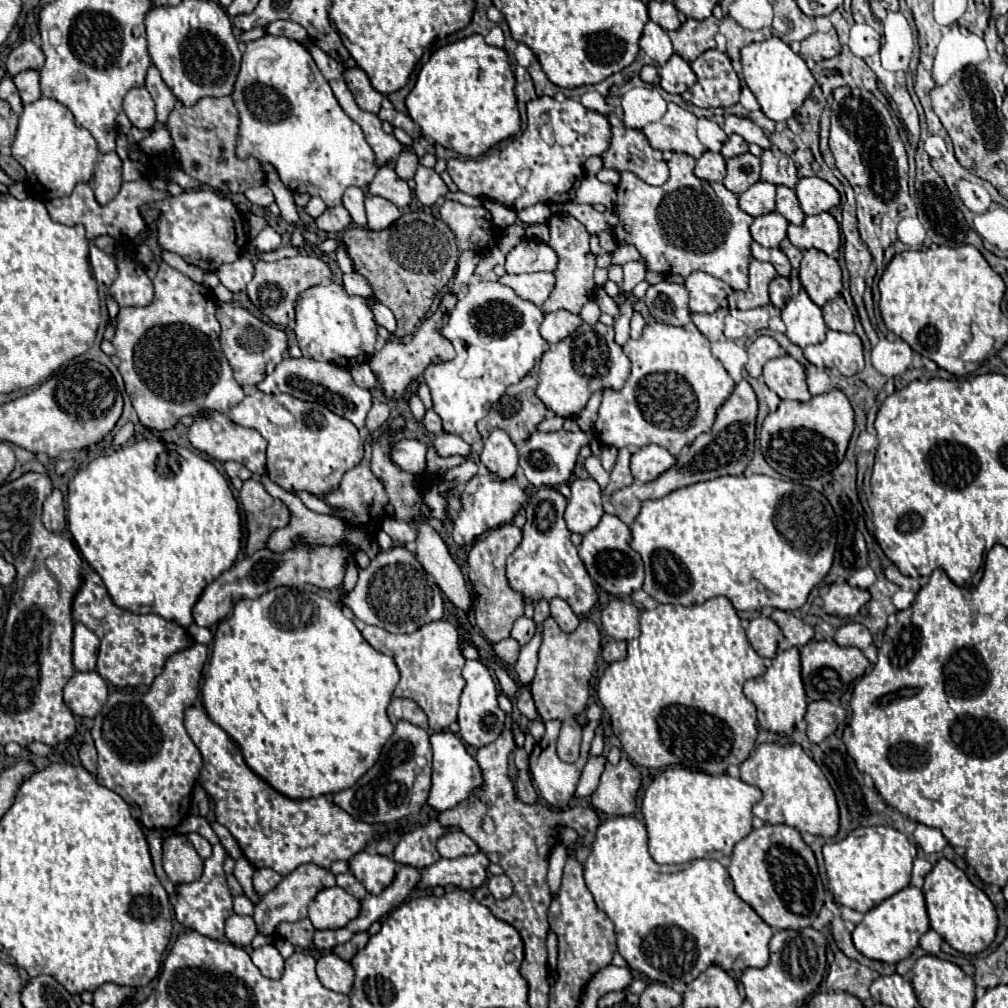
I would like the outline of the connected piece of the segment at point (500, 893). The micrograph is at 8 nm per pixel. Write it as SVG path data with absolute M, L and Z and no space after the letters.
M492 875L486 885L496 899L506 899L512 895L512 881L506 875Z

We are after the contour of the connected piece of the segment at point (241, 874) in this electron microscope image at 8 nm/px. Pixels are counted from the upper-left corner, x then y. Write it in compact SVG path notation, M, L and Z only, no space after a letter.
M240 857L240 859L236 861L234 875L236 875L236 879L240 881L240 885L244 887L244 895L248 895L248 897L258 897L258 895L254 893L254 889L252 889L252 873L254 873L254 867L250 865L250 861L248 861L246 857Z

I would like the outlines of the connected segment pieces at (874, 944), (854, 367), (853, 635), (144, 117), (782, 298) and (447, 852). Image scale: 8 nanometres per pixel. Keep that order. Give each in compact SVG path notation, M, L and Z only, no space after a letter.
M908 885L896 895L888 897L886 901L870 909L852 931L852 941L854 941L854 947L868 959L876 959L882 963L898 963L914 951L920 937L928 929L930 925L928 925L924 895L918 887Z
M826 331L826 339L804 349L804 357L820 369L836 369L842 375L856 375L864 369L862 341L854 333Z
M846 623L846 625L842 625L842 627L836 631L834 641L836 641L838 645L842 645L842 647L852 645L852 647L858 647L858 649L864 651L864 649L872 643L872 635L870 635L870 631L868 631L864 625L860 625L860 623Z
M144 87L130 89L124 97L124 113L138 129L152 129L156 123L154 101Z
M776 277L772 283L770 283L770 301L772 305L776 307L782 307L786 303L786 297L790 293L790 281L786 277Z
M448 831L444 833L438 843L438 853L446 859L454 859L454 857L460 857L460 855L472 855L478 851L478 845L464 833L460 831Z

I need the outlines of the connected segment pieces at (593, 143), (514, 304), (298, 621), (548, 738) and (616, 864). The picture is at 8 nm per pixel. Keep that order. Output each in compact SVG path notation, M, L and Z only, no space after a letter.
M538 97L528 103L528 127L516 137L500 155L488 155L480 161L476 159L448 159L448 175L458 185L460 191L478 197L494 199L514 211L536 205L536 203L568 203L584 179L584 161L592 155L602 155L606 143L610 143L610 123L606 117L586 109L578 99L564 99L562 103L552 97Z
M478 281L470 285L466 295L456 301L454 309L450 311L448 323L440 331L442 337L446 337L454 345L456 357L452 361L430 363L424 371L424 379L432 393L434 411L442 417L446 433L456 433L470 443L478 443L482 439L476 423L490 411L492 405L498 403L506 387L518 383L534 367L536 357L542 357L542 353L548 351L549 344L538 333L542 319L544 313L534 303L518 299L518 295L510 291L510 287L500 285L498 281Z
M276 587L276 589L260 595L258 599L240 599L234 605L232 617L228 617L226 621L222 621L218 625L208 673L206 673L206 679L202 685L202 703L204 703L208 717L214 723L218 723L230 735L230 739L240 747L248 767L256 775L262 775L262 779L266 779L266 783L270 783L276 791L282 791L282 795L286 795L290 799L310 799L310 797L328 795L328 793L334 795L338 791L352 787L378 761L384 743L390 739L390 735L394 731L392 723L386 717L386 707L392 699L392 691L396 689L398 677L400 677L400 673L398 673L394 659L390 659L388 655L382 655L380 651L370 647L366 643L366 639L360 635L360 631L356 629L354 621L342 613L342 607L334 605L326 597L310 593L308 589Z
M554 719L554 721L546 721L546 733L544 737L534 745L532 753L530 753L530 775L538 787L538 791L542 793L542 797L552 805L552 807L562 807L566 805L572 797L574 797L574 791L578 787L578 781L580 781L580 775L582 775L582 769L588 761L588 751L590 751L590 743L594 739L594 729L596 729L596 723L594 721L588 721L584 725L584 739L582 739L582 751L580 751L580 759L576 763L564 763L558 759L556 755L556 747L552 745L552 739L558 739L558 731L560 731L560 721Z
M608 817L600 823L596 841L592 843L592 853L584 865L586 885L594 895L596 905L614 923L617 951L626 959L626 963L652 981L662 981L668 987L674 983L692 983L710 965L718 965L724 971L766 967L772 927L736 895L728 869L714 859L658 864L650 857L646 841L646 827L634 817Z

